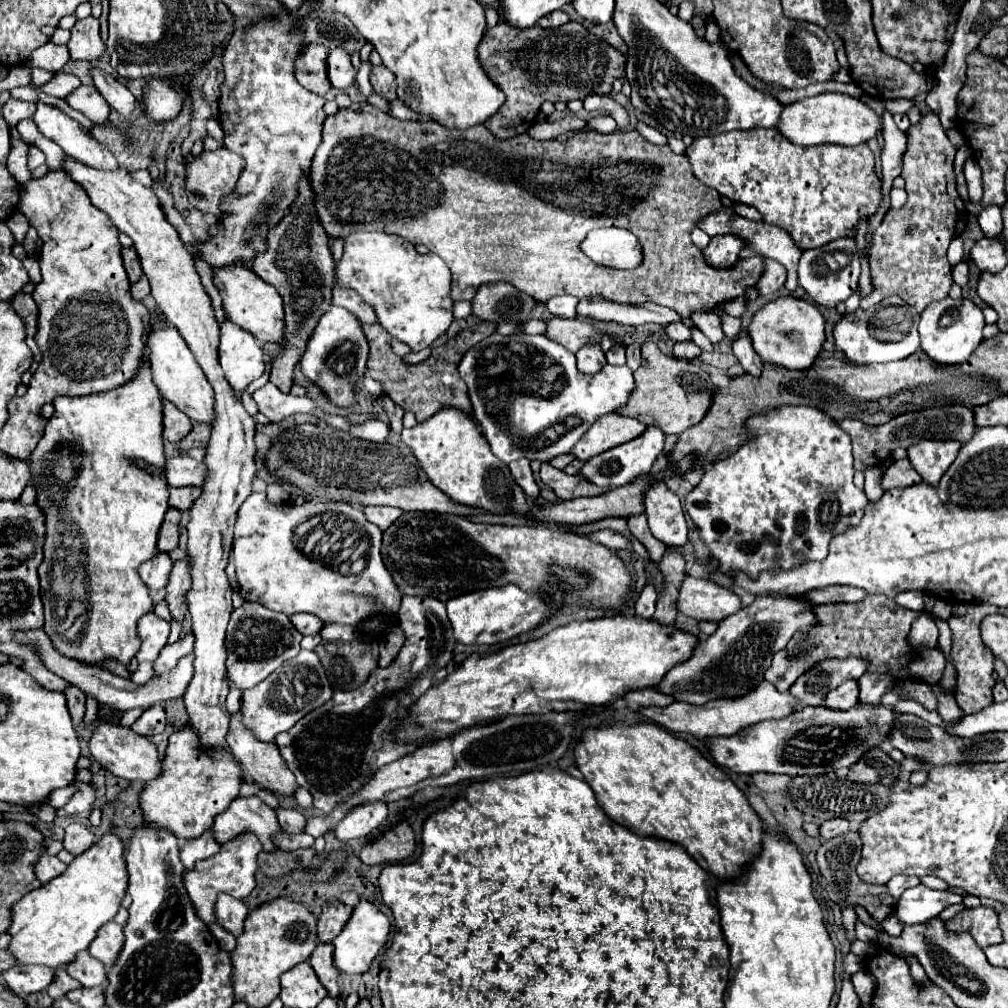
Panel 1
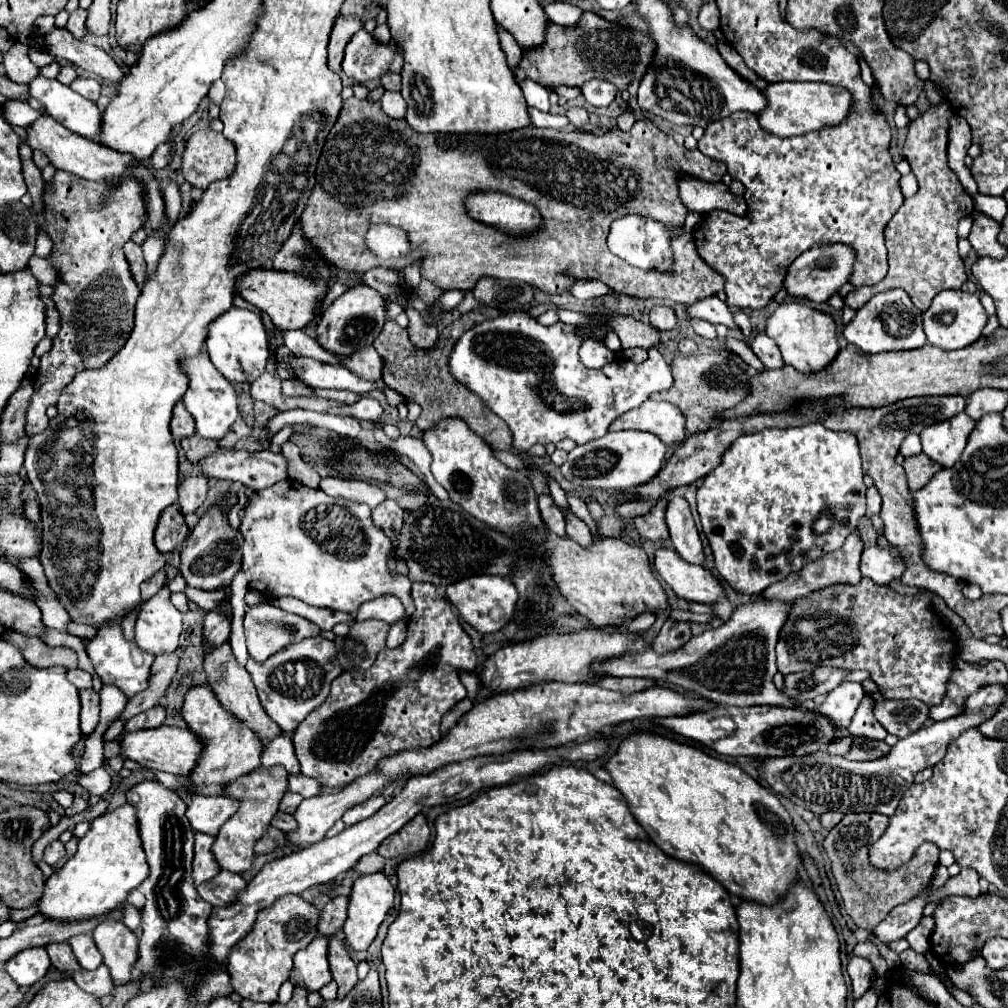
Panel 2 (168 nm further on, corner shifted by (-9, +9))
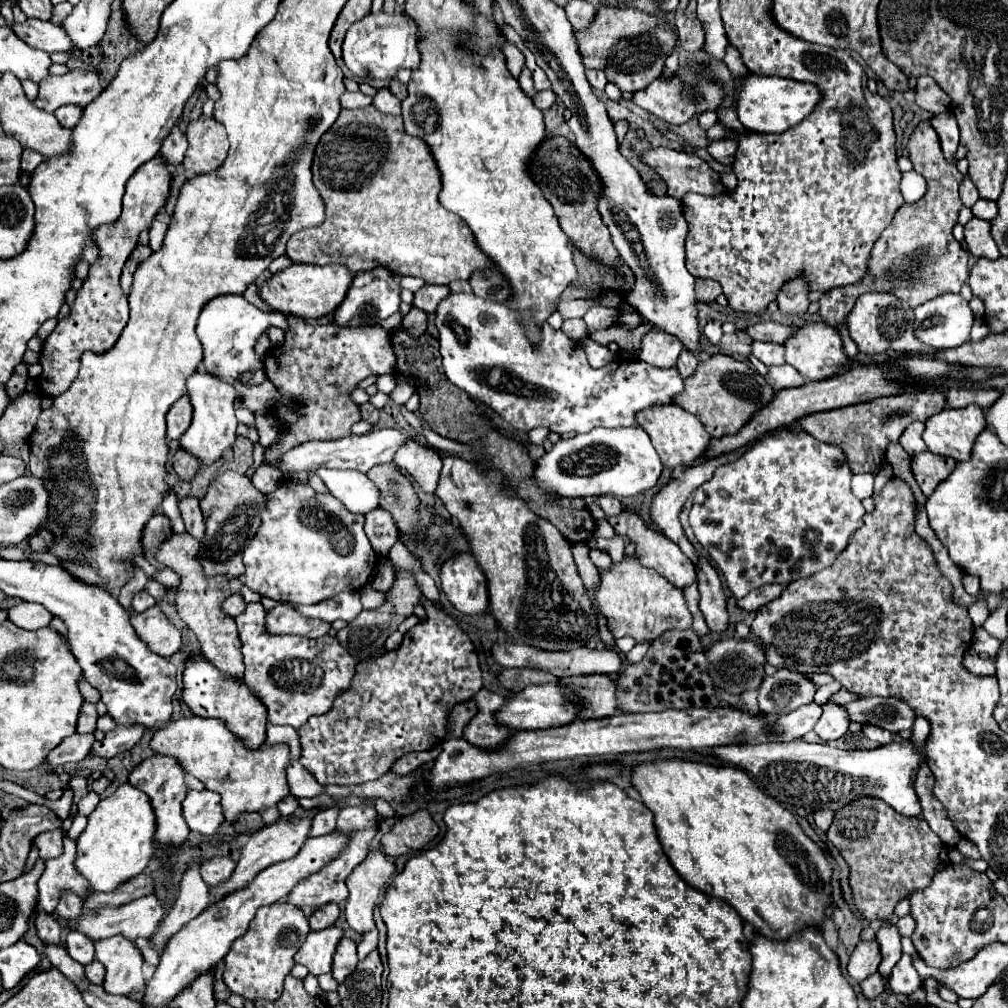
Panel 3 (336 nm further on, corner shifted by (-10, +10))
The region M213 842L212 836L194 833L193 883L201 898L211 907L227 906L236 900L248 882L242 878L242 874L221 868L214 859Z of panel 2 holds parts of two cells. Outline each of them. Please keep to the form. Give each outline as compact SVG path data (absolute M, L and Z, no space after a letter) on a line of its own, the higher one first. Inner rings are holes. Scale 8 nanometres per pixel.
M194 833L194 858L192 862L192 877L194 887L213 879L221 872L221 866L214 859L212 845L214 837L205 833Z
M221 869L213 879L196 886L196 890L211 907L227 906L236 900L247 883L242 874Z

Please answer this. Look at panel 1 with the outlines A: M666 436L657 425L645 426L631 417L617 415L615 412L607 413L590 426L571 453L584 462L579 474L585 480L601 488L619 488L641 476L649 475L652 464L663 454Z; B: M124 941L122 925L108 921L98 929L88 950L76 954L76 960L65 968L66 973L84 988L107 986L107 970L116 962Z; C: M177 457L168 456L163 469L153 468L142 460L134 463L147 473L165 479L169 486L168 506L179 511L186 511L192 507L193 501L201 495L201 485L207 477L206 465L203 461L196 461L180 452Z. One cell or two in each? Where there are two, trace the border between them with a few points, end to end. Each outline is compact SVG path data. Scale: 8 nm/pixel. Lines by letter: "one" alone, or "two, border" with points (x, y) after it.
A: two, border (645, 426), (637, 436), (599, 452), (584, 462)
B: two, border (88, 950), (98, 959), (108, 968)
C: two, border (200, 487), (185, 485), (169, 488)

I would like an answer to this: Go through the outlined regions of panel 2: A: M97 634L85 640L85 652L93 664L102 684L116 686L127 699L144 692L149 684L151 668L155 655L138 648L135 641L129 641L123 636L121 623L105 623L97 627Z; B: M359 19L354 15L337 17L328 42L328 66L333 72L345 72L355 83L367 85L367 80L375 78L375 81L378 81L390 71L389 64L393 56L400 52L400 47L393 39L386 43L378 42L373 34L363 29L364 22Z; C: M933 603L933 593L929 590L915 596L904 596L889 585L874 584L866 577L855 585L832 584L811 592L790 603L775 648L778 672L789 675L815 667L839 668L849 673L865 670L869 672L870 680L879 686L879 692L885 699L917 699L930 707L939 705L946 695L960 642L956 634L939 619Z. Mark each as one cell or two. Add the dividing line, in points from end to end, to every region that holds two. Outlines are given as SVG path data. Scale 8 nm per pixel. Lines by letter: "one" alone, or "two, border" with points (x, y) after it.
A: one
B: two, border (362, 29), (359, 29), (346, 43), (341, 61), (342, 70)
C: one

